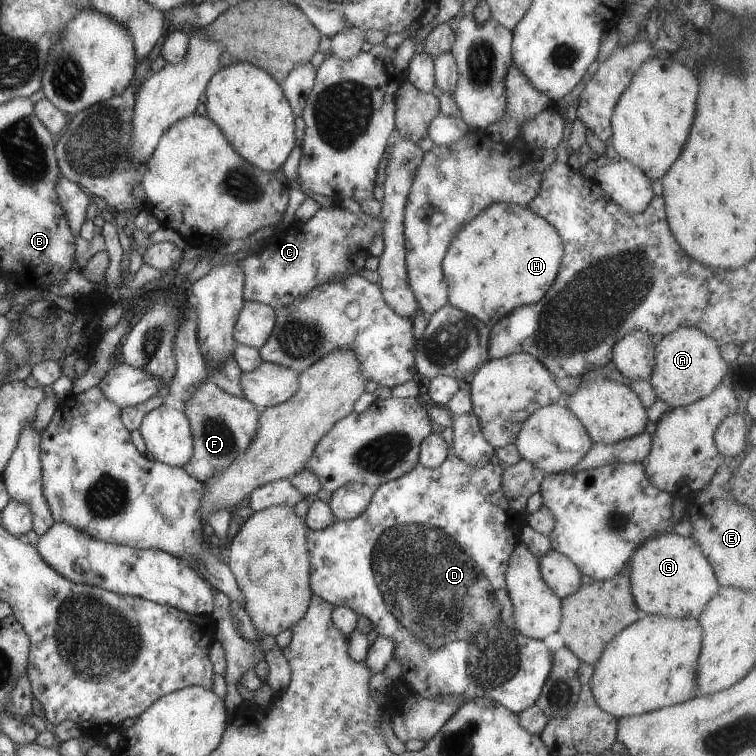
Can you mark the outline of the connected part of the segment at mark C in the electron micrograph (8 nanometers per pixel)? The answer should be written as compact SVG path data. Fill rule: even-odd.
M341 205L321 207L308 222L294 221L285 229L277 231L272 239L260 243L254 253L238 261L244 273L243 297L245 301L256 301L276 308L294 304L298 298L306 296L320 284L336 282L347 276L358 275L368 260L369 246L376 237L382 237L384 224L381 216L372 217L364 212L356 214Z

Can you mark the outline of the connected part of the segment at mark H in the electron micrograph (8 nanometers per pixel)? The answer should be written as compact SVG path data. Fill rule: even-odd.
M493 203L459 229L443 258L449 304L492 328L515 308L544 296L564 255L563 238L546 219L516 203Z

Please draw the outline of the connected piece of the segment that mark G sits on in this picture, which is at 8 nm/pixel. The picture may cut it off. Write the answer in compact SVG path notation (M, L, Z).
M675 532L641 544L632 555L630 586L636 606L646 615L697 619L721 587L698 542Z

